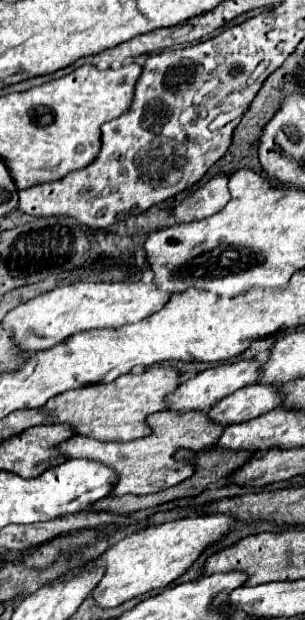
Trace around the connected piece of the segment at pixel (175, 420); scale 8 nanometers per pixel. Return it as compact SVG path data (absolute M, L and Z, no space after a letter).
M159 411L147 417L147 425L151 429L151 435L133 439L127 443L101 443L93 441L89 437L75 435L67 441L63 441L57 451L63 459L91 459L95 463L113 467L117 473L117 481L111 489L111 497L121 497L121 495L147 495L163 491L167 487L173 487L181 483L183 479L191 477L193 465L179 463L173 459L175 449L187 447L193 451L201 451L209 445L213 445L221 431L225 429L223 425L217 425L207 419L207 413L201 411L189 411L189 413L171 413L171 411Z

